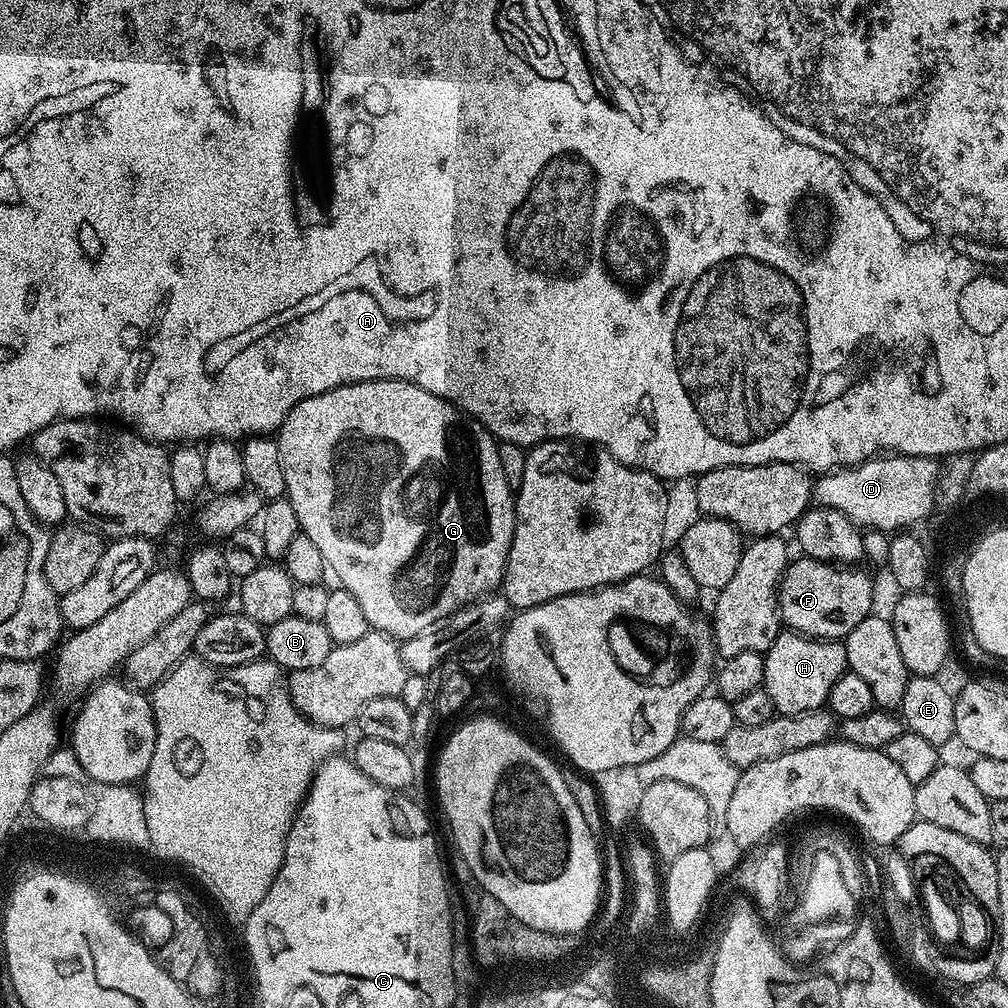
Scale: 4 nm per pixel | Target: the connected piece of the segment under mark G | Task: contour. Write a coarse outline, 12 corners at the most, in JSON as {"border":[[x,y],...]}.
{"border":[[405,380],[280,424],[286,499],[369,629],[501,587],[496,437]]}

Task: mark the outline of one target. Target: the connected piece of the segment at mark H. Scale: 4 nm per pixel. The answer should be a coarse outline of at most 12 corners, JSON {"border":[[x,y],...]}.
{"border":[[781,631],[764,653],[777,713],[823,709],[847,669],[839,640]]}

